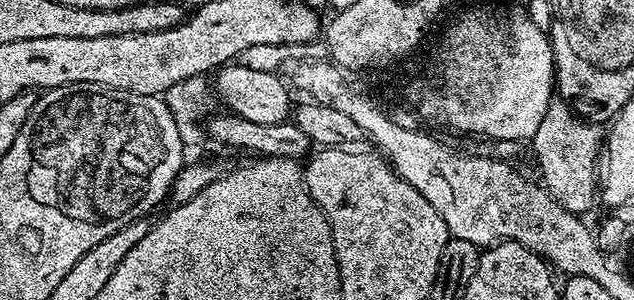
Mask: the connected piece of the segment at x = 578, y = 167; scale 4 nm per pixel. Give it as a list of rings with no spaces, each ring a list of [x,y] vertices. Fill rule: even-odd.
[[[555,99],[549,104],[547,113],[533,136],[531,147],[535,149],[543,177],[542,184],[565,210],[585,215],[593,203],[596,204],[599,158],[604,138],[602,128],[598,124],[579,118],[564,100]]]

